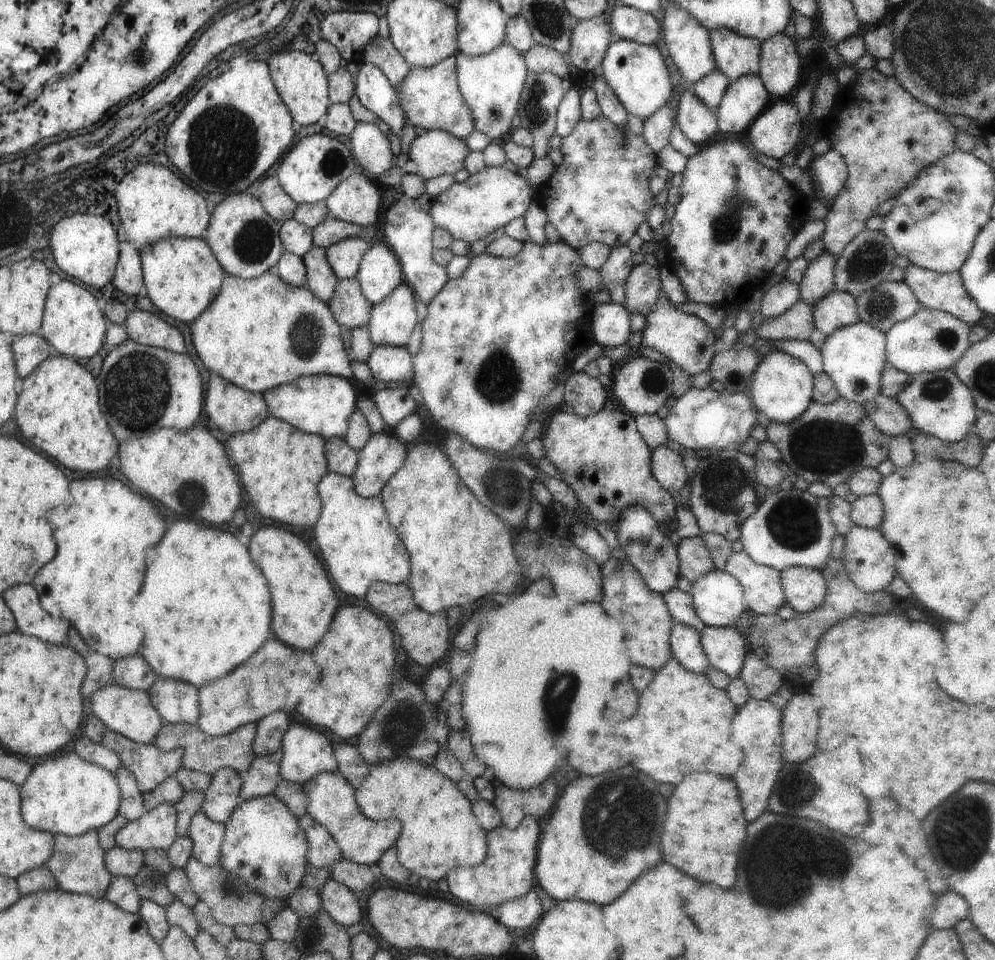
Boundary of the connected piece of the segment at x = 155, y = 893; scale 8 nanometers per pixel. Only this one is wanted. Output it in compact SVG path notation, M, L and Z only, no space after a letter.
M144 865L132 880L137 885L137 891L142 899L152 900L156 904L167 907L175 901L176 897L166 884L165 875L158 869Z

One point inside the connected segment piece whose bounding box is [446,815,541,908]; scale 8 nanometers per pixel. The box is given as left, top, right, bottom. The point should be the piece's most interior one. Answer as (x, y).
(506, 874)

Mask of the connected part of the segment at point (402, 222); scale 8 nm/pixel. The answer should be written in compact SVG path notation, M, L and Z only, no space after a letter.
M401 198L396 204L386 212L386 222L382 228L382 236L386 244L397 253L397 259L402 263L402 272L405 273L404 282L417 292L419 300L425 304L430 302L438 292L440 292L448 282L448 270L445 266L436 264L433 261L432 253L435 249L433 245L433 232L437 225L428 210L423 209L418 199Z

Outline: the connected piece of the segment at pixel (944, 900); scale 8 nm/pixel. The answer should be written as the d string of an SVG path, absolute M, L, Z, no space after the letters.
M946 891L938 898L936 912L931 918L934 929L952 929L958 921L969 918L969 904L954 891Z

